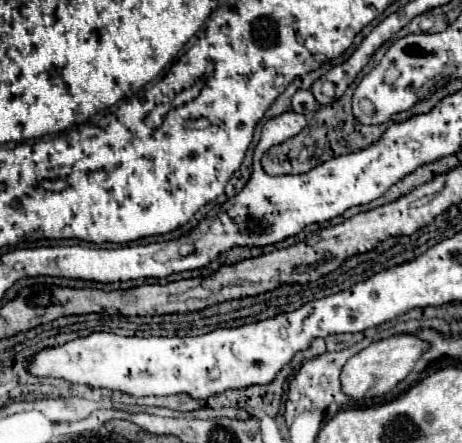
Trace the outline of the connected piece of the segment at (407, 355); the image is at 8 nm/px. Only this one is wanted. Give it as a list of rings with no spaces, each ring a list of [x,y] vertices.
[[[408,334],[392,336],[388,340],[380,340],[380,342],[370,344],[368,348],[364,348],[358,354],[354,354],[344,364],[342,374],[340,374],[342,392],[346,396],[350,396],[352,400],[374,398],[374,396],[390,392],[398,382],[402,382],[410,374],[410,370],[420,360],[420,356],[422,356],[424,350],[426,350],[426,344],[422,340],[418,340],[416,336],[408,336]]]

